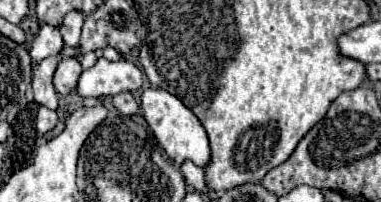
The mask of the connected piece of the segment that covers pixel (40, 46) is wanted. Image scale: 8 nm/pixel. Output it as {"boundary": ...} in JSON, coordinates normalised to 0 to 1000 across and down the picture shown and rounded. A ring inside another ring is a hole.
{"boundary":[[[108,124],[76,262],[81,262],[81,292],[87,292],[87,322],[97,322],[108,292],[129,282],[129,272],[150,272],[165,233],[165,183],[155,163],[150,134],[139,124]]]}

